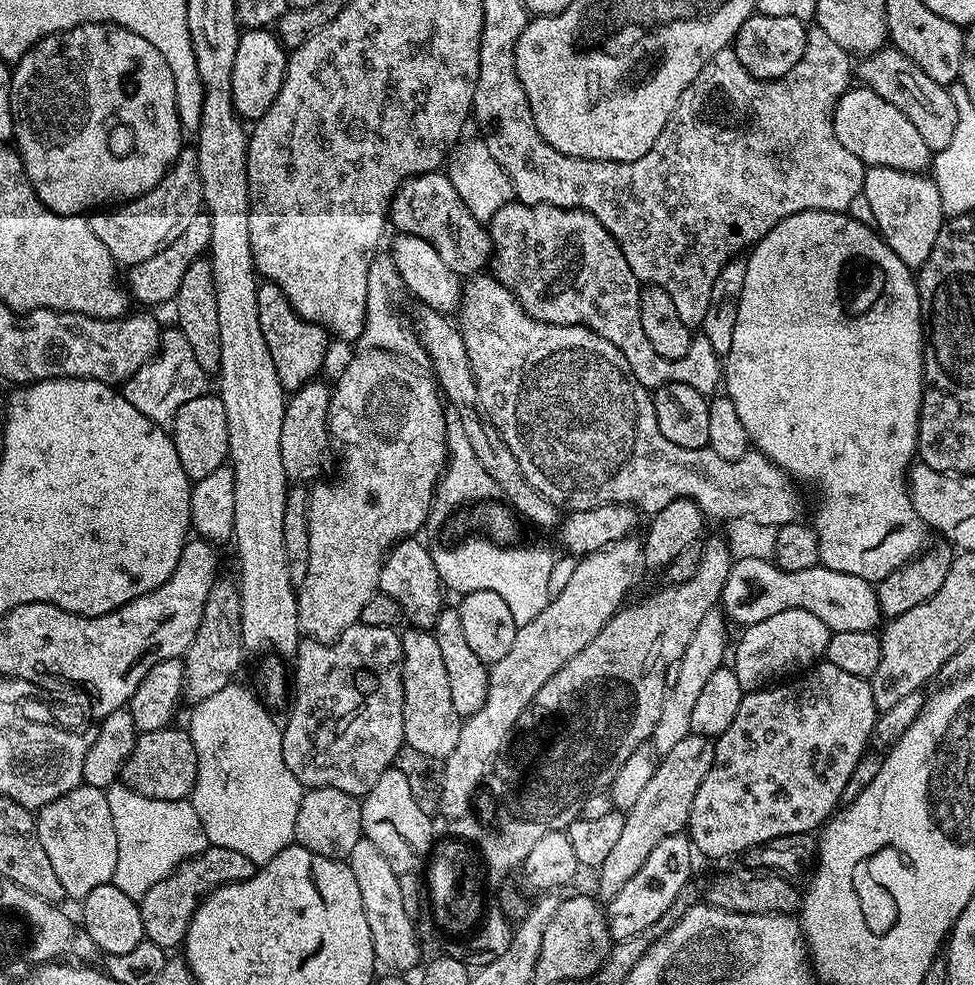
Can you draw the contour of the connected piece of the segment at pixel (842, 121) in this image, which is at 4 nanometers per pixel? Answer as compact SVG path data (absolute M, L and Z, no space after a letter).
M853 86L842 94L832 115L834 134L854 158L861 160L868 168L893 168L903 172L923 173L931 165L934 154L922 142L922 134L914 127L914 122L898 110L886 98L878 98L874 90L863 86Z

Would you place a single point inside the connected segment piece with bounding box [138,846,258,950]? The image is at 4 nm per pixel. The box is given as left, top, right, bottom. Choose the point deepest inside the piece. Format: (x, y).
(166, 908)

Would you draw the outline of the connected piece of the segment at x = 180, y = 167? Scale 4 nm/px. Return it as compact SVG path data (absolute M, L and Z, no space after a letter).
M190 146L181 151L179 160L168 169L162 182L152 185L147 194L121 203L111 210L97 211L90 223L94 234L98 234L98 242L110 250L117 265L131 266L146 262L146 258L154 258L154 254L158 254L158 250L166 250L174 238L182 238L186 226L190 226L190 221L202 211L203 203L196 148Z

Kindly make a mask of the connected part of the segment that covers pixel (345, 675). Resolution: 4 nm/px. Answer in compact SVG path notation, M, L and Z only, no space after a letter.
M358 623L347 628L339 638L330 644L323 644L321 640L304 638L296 647L294 663L296 663L296 672L294 668L292 713L289 714L288 721L283 721L282 724L282 758L286 758L286 766L290 766L290 774L294 774L294 778L298 778L298 782L303 784L305 789L333 788L334 790L342 790L351 796L362 798L371 790L374 782L378 782L378 778L382 778L384 771L395 765L398 750L405 747L403 734L403 642L401 633L395 628L366 626Z

